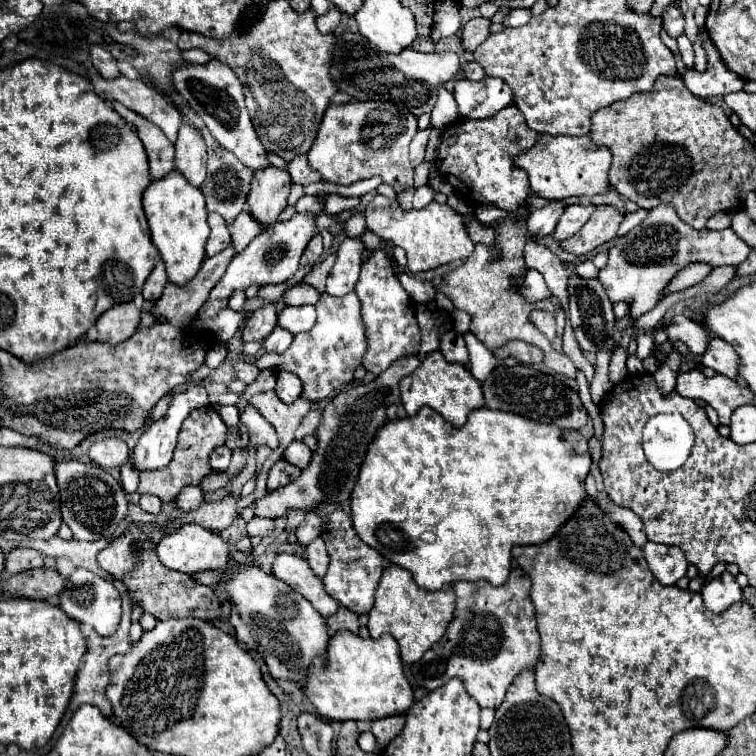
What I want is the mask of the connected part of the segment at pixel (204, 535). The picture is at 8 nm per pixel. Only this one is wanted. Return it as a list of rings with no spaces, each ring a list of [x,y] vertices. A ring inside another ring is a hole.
[[[184,524],[184,526],[176,528],[174,532],[166,534],[156,544],[156,554],[164,566],[168,566],[170,570],[184,572],[184,574],[194,574],[194,572],[202,572],[202,570],[224,570],[230,560],[226,542],[218,534],[206,530],[198,524]]]

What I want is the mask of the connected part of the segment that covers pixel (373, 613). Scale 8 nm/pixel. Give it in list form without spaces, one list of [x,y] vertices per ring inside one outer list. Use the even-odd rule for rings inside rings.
[[[390,564],[380,580],[380,586],[376,590],[376,604],[368,614],[368,630],[372,638],[378,638],[382,634],[392,634],[400,646],[402,662],[412,664],[424,656],[424,652],[438,642],[454,612],[454,590],[450,584],[436,592],[428,592],[412,580],[412,574],[406,572],[402,566]]]

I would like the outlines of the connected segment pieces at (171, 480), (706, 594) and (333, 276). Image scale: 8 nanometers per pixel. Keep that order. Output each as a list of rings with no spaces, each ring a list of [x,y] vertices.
[[[202,406],[194,412],[188,414],[188,418],[182,422],[182,430],[178,434],[178,446],[174,450],[174,456],[170,460],[168,466],[164,466],[162,470],[144,470],[140,474],[140,486],[138,492],[140,494],[154,494],[158,496],[162,502],[170,502],[176,498],[176,494],[180,492],[180,488],[192,484],[200,484],[200,480],[212,472],[210,464],[208,464],[208,456],[216,446],[222,446],[226,440],[226,424],[222,422],[222,418],[218,416],[218,412],[212,406]]]
[[[724,572],[722,576],[706,582],[700,594],[704,598],[706,608],[712,612],[722,612],[742,600],[742,590],[730,572]]]
[[[346,238],[344,246],[338,248],[338,260],[326,278],[326,292],[332,296],[350,294],[358,282],[364,246],[358,238]]]

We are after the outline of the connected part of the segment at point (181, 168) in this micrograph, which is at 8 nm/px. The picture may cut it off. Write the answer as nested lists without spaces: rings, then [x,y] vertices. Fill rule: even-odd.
[[[182,124],[176,140],[176,170],[186,176],[192,186],[200,186],[206,178],[206,144],[202,134],[190,126]]]

